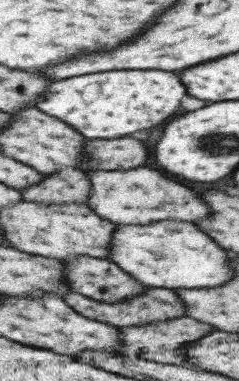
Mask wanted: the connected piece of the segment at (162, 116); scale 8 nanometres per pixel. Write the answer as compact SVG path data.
M109 70L101 74L53 80L34 102L37 110L73 126L85 138L119 138L163 124L177 112L185 94L177 74L163 70Z

